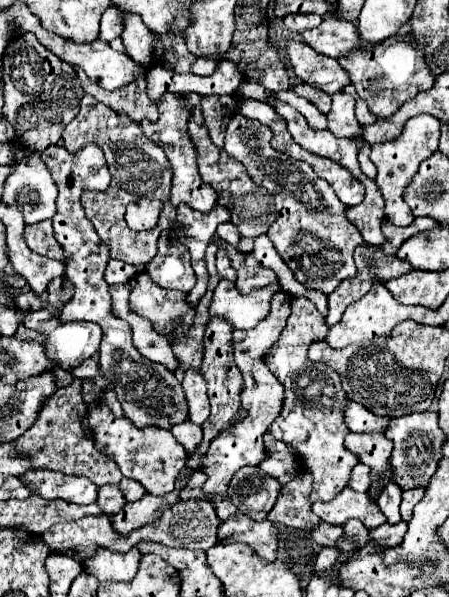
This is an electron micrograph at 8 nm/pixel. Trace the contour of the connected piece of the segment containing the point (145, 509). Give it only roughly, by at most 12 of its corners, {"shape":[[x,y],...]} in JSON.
{"shape":[[181,471],[177,487],[163,495],[145,495],[127,503],[113,519],[123,535],[153,523],[179,501],[187,475]]}

